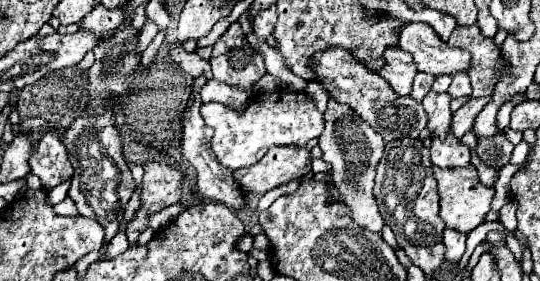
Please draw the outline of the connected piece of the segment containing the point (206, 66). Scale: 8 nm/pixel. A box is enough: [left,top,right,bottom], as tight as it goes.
[170,47,212,79]

